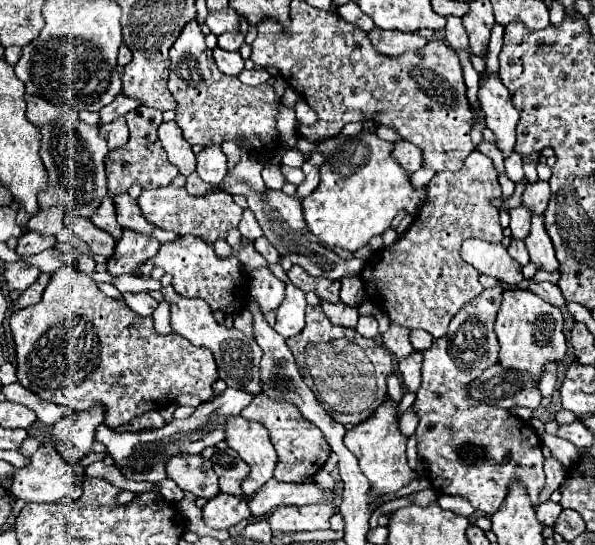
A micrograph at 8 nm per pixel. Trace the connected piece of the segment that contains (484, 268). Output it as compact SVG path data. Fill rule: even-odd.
M467 239L461 245L461 257L465 263L473 265L479 273L517 285L523 281L521 265L509 257L501 243L487 243L483 239Z

